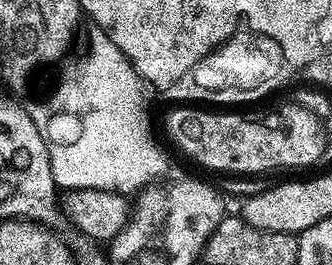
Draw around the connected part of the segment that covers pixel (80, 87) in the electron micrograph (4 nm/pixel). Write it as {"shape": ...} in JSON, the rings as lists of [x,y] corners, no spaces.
{"shape":[[[91,27],[90,41],[86,44],[86,56],[78,56],[62,72],[54,93],[47,100],[32,108],[32,115],[44,142],[48,146],[50,165],[55,185],[59,189],[108,190],[123,194],[141,193],[151,187],[166,172],[166,156],[154,141],[150,129],[150,112],[146,109],[146,96],[142,93],[144,81],[132,62],[108,38],[102,28]]]}

